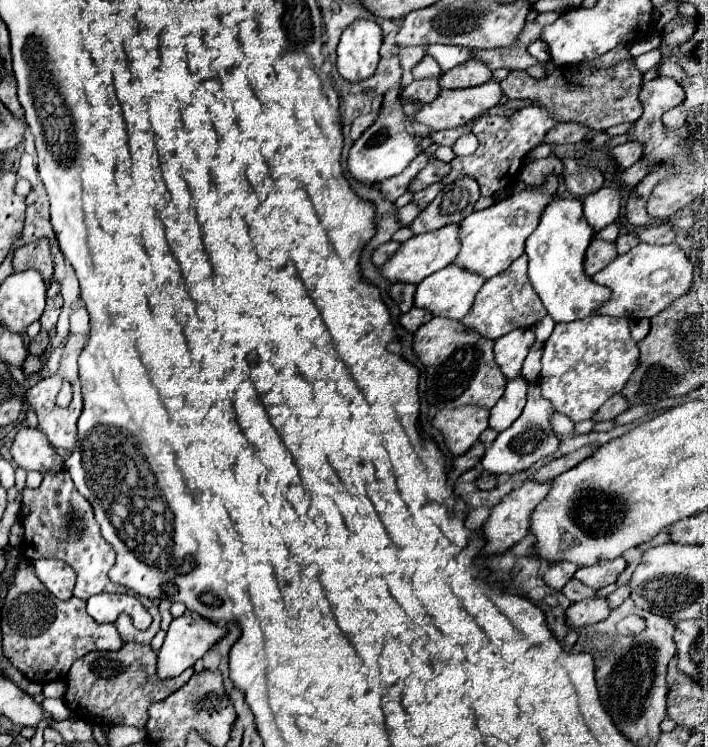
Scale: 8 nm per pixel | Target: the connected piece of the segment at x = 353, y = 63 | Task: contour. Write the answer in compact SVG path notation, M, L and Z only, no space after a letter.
M354 20L340 36L338 44L338 72L350 80L360 82L374 74L380 60L382 28L374 20Z

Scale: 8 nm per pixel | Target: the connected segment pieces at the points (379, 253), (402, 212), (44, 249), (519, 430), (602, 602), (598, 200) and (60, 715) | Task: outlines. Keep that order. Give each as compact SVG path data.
M390 240L390 242L386 242L386 244L382 244L374 254L372 254L372 260L376 262L376 266L384 266L386 262L388 262L388 258L396 252L400 248L400 242L394 242L394 240Z
M406 204L404 208L400 208L398 210L398 218L400 218L400 224L404 224L404 226L410 226L412 222L414 222L414 218L418 216L418 212L420 212L422 208L418 206L418 204Z
M40 238L36 242L24 244L16 248L14 252L14 272L20 270L38 270L44 276L46 286L50 286L52 280L52 252L50 252L50 240Z
M532 382L528 386L528 402L526 402L522 414L514 420L514 424L510 428L500 432L498 438L488 446L488 450L482 458L482 468L488 470L490 474L496 474L496 476L516 474L516 472L522 472L522 470L530 468L532 464L552 456L556 452L556 448L560 446L560 438L552 430L552 424L550 424L550 416L554 412L556 410L552 410L548 400L542 398L540 386L536 382Z
M586 598L580 602L574 602L568 610L566 610L566 622L574 628L578 626L588 626L588 624L596 624L600 620L606 620L610 614L610 602L608 598Z
M604 186L598 192L588 194L584 200L584 218L598 232L600 228L612 224L620 214L622 204L622 188L620 186Z
M45 698L42 707L45 711L53 715L56 721L66 720L70 715L70 710L63 699Z

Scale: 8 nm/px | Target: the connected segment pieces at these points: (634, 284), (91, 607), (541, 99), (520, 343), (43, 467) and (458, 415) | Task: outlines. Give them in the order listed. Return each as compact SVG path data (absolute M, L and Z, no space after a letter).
M640 242L592 276L592 280L612 290L612 298L600 308L600 314L652 318L688 292L692 282L692 264L678 244L656 246Z
M96 594L88 600L88 614L96 620L96 622L114 622L118 618L118 614L126 612L134 626L140 630L146 630L148 624L152 622L152 618L148 616L148 612L142 608L142 604L128 594Z
M632 60L620 62L620 64L616 64L612 68L604 68L604 70L586 70L584 64L558 66L552 74L546 75L544 80L540 80L540 82L530 78L528 72L524 70L514 70L510 71L510 74L500 82L500 88L506 98L510 98L510 100L526 100L526 98L536 100L538 104L546 106L558 122L580 122L580 124L586 124L588 128L598 130L598 132L608 130L610 126L616 126L622 122L636 122L640 118L640 114L642 114L642 106L638 100L640 86L642 86L642 72L638 72L634 68Z
M516 328L516 330L508 332L504 338L496 340L494 356L496 356L496 362L506 378L520 376L522 360L526 358L534 340L536 338L530 328Z
M20 428L14 442L12 442L12 458L18 466L26 470L38 470L38 472L50 472L60 470L62 462L60 456L54 452L54 448L48 444L48 438L38 428Z
M460 406L460 408L442 408L432 424L442 430L448 448L452 454L460 456L472 448L472 444L480 438L480 434L488 428L488 408L478 406Z

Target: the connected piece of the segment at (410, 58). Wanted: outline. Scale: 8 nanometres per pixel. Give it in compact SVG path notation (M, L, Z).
M414 46L414 48L400 48L398 52L398 58L400 58L400 64L404 68L404 74L410 76L410 70L422 60L422 56L426 54L426 48L424 46Z

